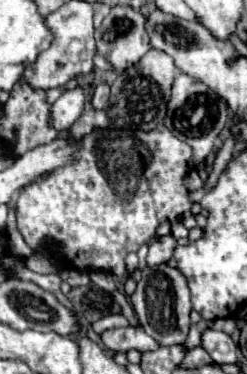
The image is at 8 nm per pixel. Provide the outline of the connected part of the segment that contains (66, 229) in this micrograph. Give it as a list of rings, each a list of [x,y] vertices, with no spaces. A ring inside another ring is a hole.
[[[158,124],[150,132],[94,130],[84,138],[82,148],[76,152],[74,164],[54,170],[40,182],[32,182],[20,192],[16,204],[18,230],[30,248],[36,248],[46,240],[58,242],[58,260],[62,260],[62,264],[70,262],[74,268],[84,272],[104,270],[114,276],[126,276],[126,254],[138,252],[162,220],[190,210],[192,204],[188,200],[188,188],[184,186],[190,158],[192,148],[176,138],[164,124]]]

